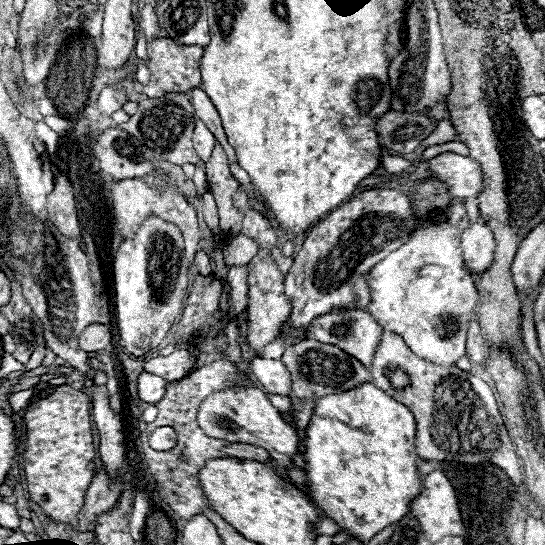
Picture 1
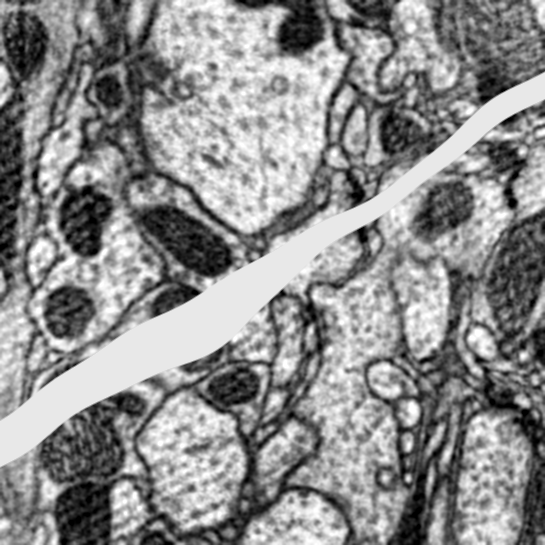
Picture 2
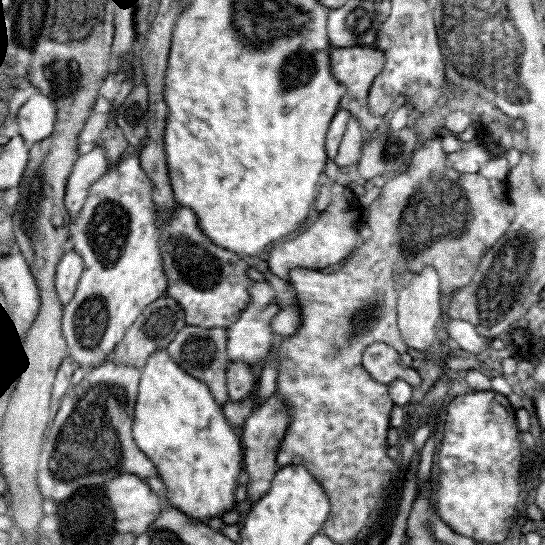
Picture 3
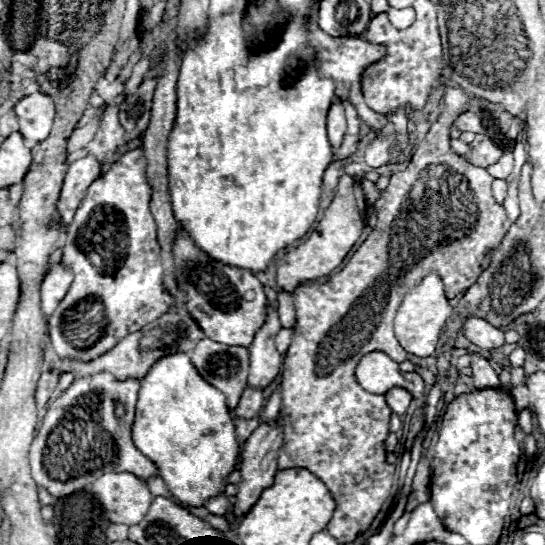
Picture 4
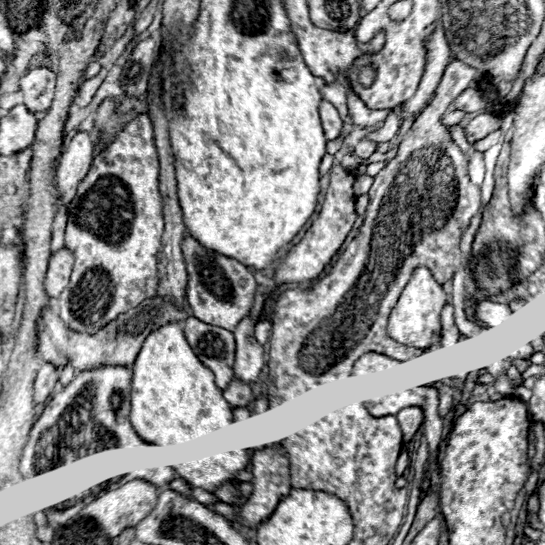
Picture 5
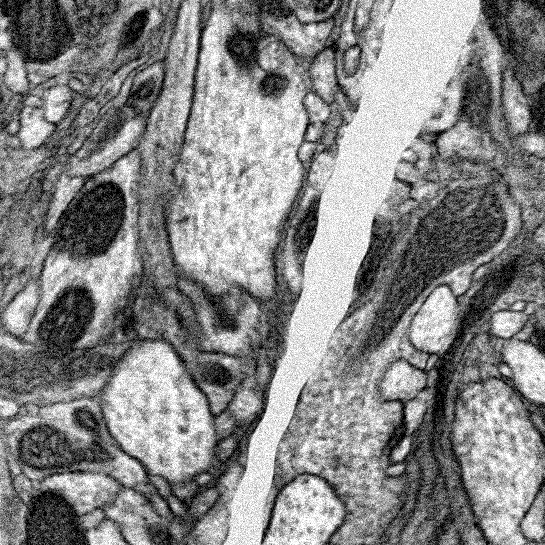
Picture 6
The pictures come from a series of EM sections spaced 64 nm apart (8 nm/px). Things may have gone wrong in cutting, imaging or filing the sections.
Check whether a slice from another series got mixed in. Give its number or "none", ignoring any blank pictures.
none

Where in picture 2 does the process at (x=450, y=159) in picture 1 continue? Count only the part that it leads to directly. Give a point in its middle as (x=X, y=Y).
(x=62, y=147)

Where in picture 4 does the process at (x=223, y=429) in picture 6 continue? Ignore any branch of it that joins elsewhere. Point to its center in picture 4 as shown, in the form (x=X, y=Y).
(x=251, y=404)

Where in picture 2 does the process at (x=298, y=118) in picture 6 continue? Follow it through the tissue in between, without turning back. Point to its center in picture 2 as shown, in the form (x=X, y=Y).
(x=236, y=75)

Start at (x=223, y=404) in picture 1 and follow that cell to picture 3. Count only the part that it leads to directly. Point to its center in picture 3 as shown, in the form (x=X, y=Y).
(x=261, y=442)

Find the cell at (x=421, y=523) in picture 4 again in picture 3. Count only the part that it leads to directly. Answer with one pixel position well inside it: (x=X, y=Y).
(x=443, y=534)

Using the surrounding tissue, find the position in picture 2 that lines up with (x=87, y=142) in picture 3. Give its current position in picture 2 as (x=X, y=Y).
(x=56, y=118)

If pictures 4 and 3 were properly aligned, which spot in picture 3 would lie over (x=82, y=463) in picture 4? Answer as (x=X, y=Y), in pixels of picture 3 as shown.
(x=87, y=467)

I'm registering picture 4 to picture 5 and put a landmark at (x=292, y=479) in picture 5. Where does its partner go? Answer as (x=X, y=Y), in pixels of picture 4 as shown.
(x=277, y=464)

